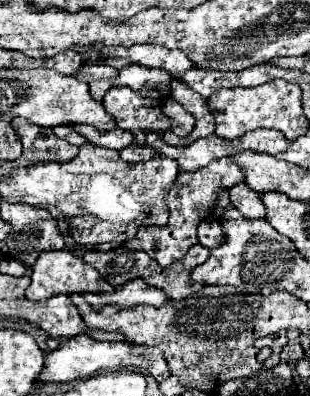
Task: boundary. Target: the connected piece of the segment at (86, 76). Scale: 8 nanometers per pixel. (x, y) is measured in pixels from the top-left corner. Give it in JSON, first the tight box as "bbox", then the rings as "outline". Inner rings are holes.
{"bbox":[74,63,116,83],"outline":[[[84,63],[74,75],[80,77],[80,81],[86,81],[86,83],[92,83],[92,81],[98,81],[98,79],[104,79],[104,77],[116,77],[116,69],[108,67],[108,65],[90,65],[90,63]]]}

